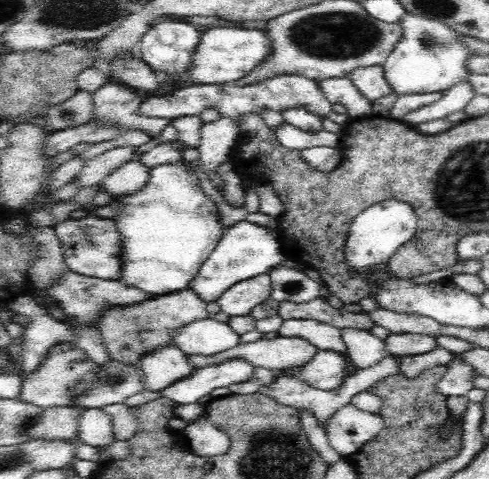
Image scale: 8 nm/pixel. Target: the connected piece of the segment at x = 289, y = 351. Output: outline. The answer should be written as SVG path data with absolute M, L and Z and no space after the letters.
M280 336L266 339L261 338L248 344L239 344L218 354L204 356L191 354L187 359L195 368L201 369L210 365L217 365L231 358L244 358L254 367L261 366L279 372L290 367L298 367L310 362L319 351L319 347L310 343L308 339L293 336Z

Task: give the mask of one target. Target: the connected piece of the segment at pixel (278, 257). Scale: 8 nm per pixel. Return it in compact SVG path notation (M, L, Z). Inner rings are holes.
M248 219L235 222L223 230L221 240L208 259L202 264L199 274L190 282L188 289L194 290L206 302L216 302L218 297L238 282L250 280L269 271L289 258L282 251L278 230L270 230Z

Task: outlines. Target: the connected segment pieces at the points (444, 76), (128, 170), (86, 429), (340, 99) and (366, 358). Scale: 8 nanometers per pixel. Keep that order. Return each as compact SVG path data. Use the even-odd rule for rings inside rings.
M407 12L399 23L402 25L401 42L382 64L387 83L393 92L398 95L442 92L467 81L470 72L465 67L466 59L473 57L473 54L462 41L464 34L459 34L436 18L430 20Z
M140 160L127 162L114 169L101 183L102 190L108 192L112 198L138 192L149 179L150 168Z
M87 408L78 419L79 437L86 444L105 449L115 442L113 419L99 408Z
M349 77L325 78L317 83L332 104L337 102L347 108L347 114L351 118L366 118L372 115L371 100L354 86Z
M344 328L341 335L342 340L348 343L347 358L360 370L374 366L390 355L386 341L380 340L368 330Z

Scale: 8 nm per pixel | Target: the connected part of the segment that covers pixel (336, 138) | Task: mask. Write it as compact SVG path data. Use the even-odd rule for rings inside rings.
M285 123L276 128L274 137L282 146L290 150L301 151L315 146L339 147L342 132L326 132L324 129L320 132L306 132Z

